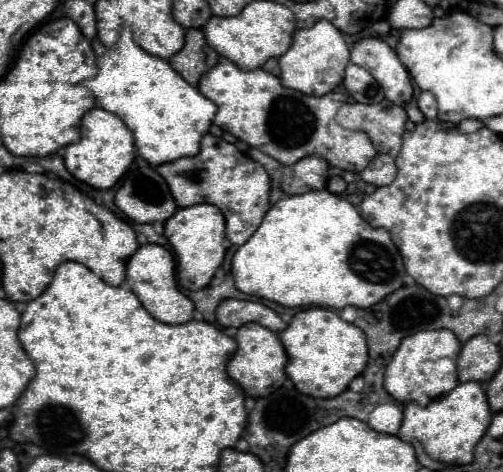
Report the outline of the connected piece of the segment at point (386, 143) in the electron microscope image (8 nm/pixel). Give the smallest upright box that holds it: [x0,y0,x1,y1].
[337,100,405,156]

